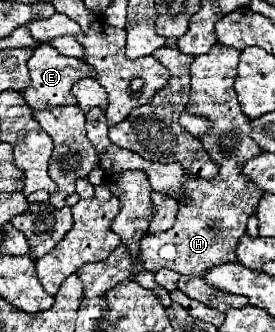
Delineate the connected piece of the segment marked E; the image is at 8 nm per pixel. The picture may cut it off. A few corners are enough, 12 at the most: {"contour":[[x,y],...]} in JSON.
{"contour":[[41,44],[23,92],[35,110],[76,105],[71,88],[93,66]]}

